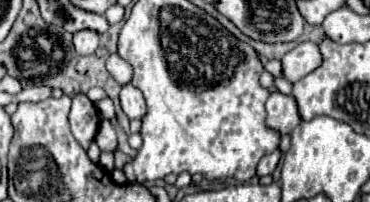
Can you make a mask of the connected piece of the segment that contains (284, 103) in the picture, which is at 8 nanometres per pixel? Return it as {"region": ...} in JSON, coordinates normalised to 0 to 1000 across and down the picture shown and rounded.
{"region":[[[757,455],[730,465],[719,505],[719,624],[746,644],[751,663],[784,663],[811,614],[805,525],[789,475],[768,475]]]}

